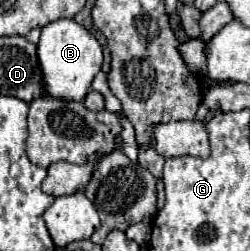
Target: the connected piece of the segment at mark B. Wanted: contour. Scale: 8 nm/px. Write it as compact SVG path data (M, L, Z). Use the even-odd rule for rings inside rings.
M56 20L42 28L42 36L36 44L38 66L42 72L42 94L56 100L84 100L94 76L102 68L102 46L98 40L74 20Z

